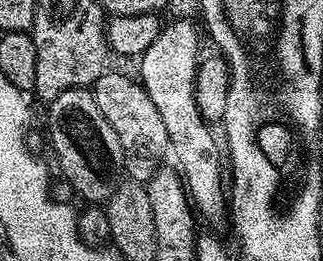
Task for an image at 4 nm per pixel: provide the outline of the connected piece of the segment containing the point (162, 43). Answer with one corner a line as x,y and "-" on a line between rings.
187,19
166,22
155,41
139,57
139,81
162,116
166,126
170,154
186,186
186,194
198,216
209,223
225,223
228,198
223,174
223,155
220,144
211,133
210,124
202,118
194,97
194,79
201,60
199,33

